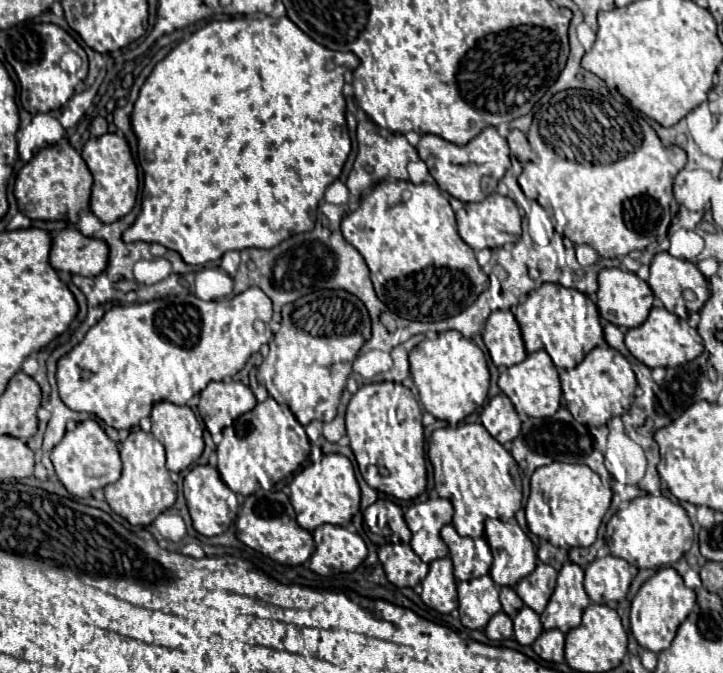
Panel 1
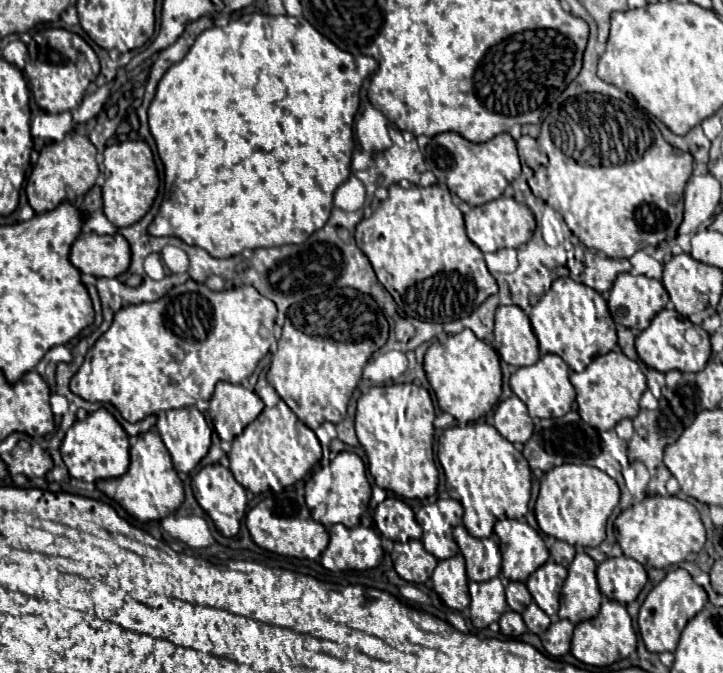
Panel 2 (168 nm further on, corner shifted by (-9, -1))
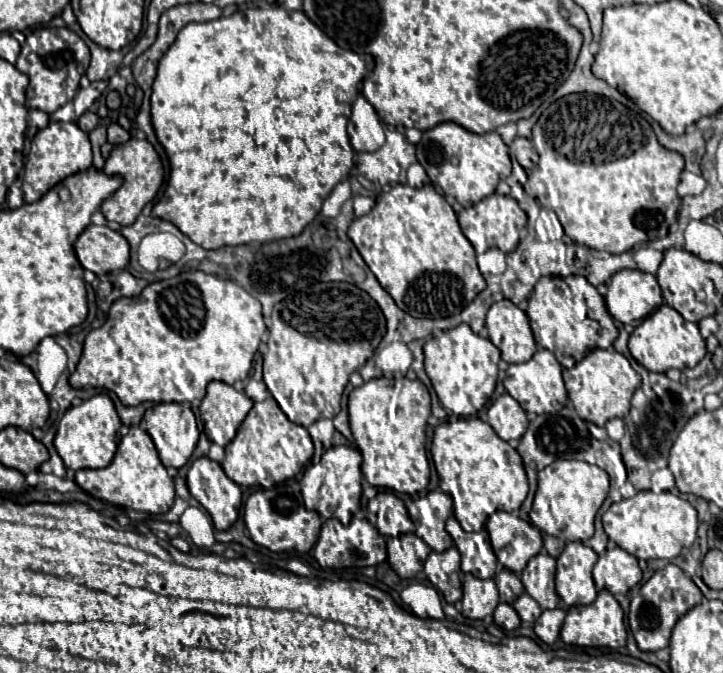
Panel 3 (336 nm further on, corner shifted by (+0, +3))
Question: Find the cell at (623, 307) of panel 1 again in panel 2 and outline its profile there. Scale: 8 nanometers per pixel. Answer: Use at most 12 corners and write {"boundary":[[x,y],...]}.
{"boundary":[[620,274],[608,308],[616,324],[646,330],[666,306],[660,280]]}

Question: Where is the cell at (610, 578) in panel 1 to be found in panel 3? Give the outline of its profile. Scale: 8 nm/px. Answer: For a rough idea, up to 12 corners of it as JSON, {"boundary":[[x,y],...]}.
{"boundary":[[623,548],[599,556],[597,590],[627,594],[641,580],[635,556]]}

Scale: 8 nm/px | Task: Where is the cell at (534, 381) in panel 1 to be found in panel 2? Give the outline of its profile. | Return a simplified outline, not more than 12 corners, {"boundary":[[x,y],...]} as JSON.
{"boundary":[[556,354],[518,368],[510,388],[532,418],[560,418],[576,396]]}

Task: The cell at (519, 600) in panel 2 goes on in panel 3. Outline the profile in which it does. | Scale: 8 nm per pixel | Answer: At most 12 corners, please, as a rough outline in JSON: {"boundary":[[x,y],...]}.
{"boundary":[[503,568],[495,574],[501,600],[513,602],[525,592],[519,576]]}

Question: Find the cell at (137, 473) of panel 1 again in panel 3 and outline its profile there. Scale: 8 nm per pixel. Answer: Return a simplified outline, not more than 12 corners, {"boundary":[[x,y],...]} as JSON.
{"boundary":[[141,426],[109,466],[75,482],[115,506],[163,514],[175,484]]}

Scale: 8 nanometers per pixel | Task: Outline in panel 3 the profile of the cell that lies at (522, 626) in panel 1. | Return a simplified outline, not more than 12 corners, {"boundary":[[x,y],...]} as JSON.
{"boundary":[[529,594],[519,596],[513,608],[523,622],[535,622],[541,608]]}

